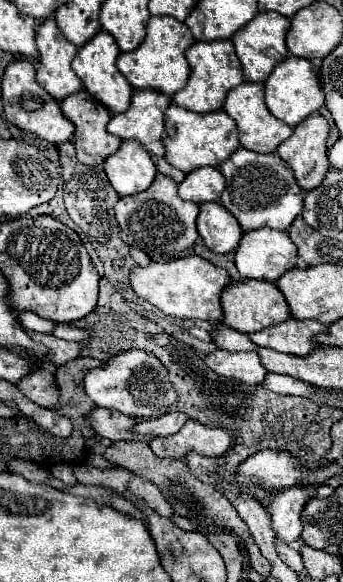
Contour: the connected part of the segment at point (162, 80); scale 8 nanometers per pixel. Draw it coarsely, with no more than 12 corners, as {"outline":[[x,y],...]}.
{"outline":[[151,17],[145,41],[117,57],[133,89],[173,97],[195,43],[175,17]]}

